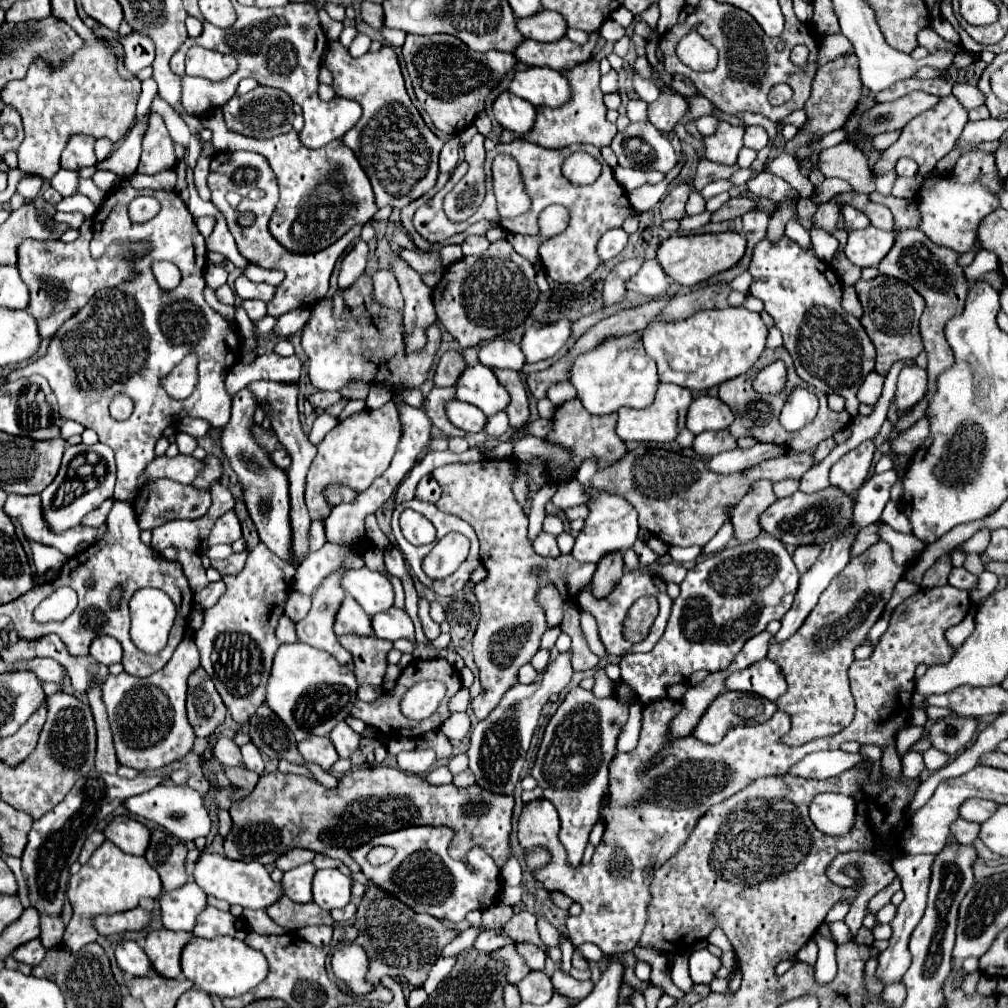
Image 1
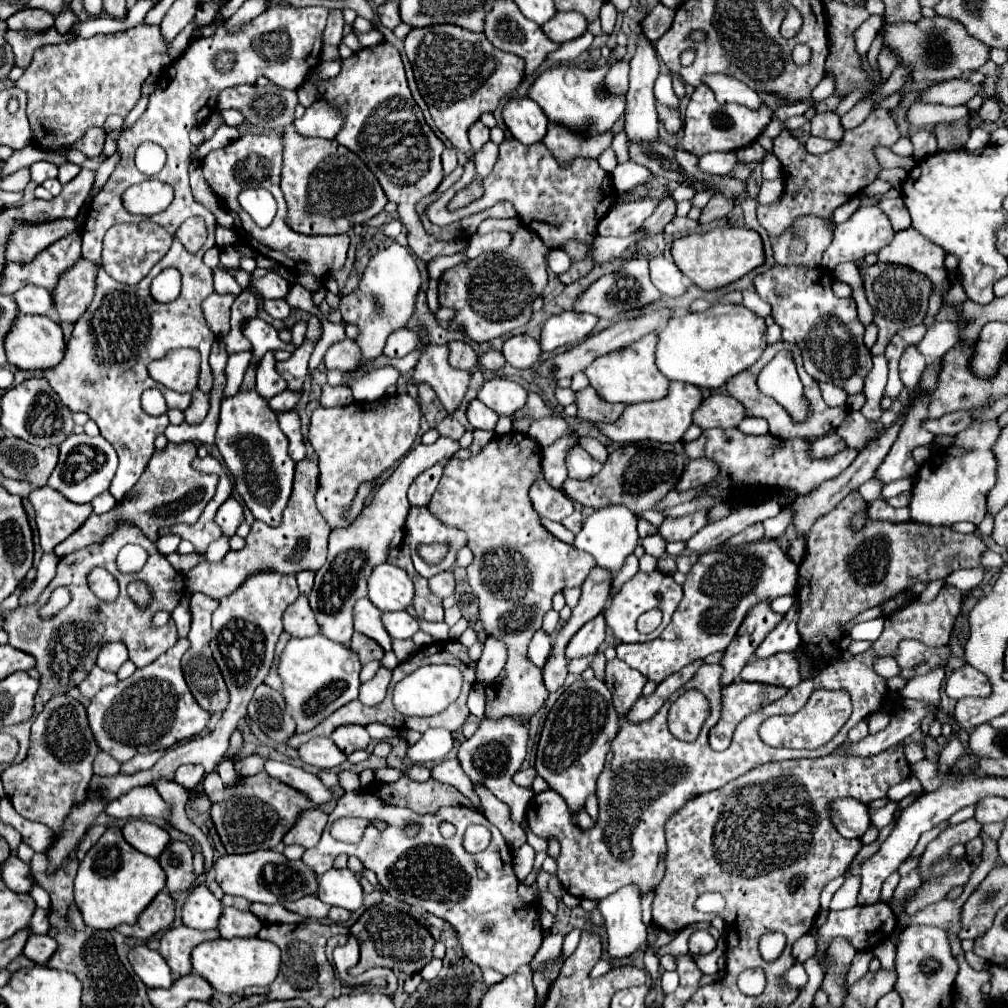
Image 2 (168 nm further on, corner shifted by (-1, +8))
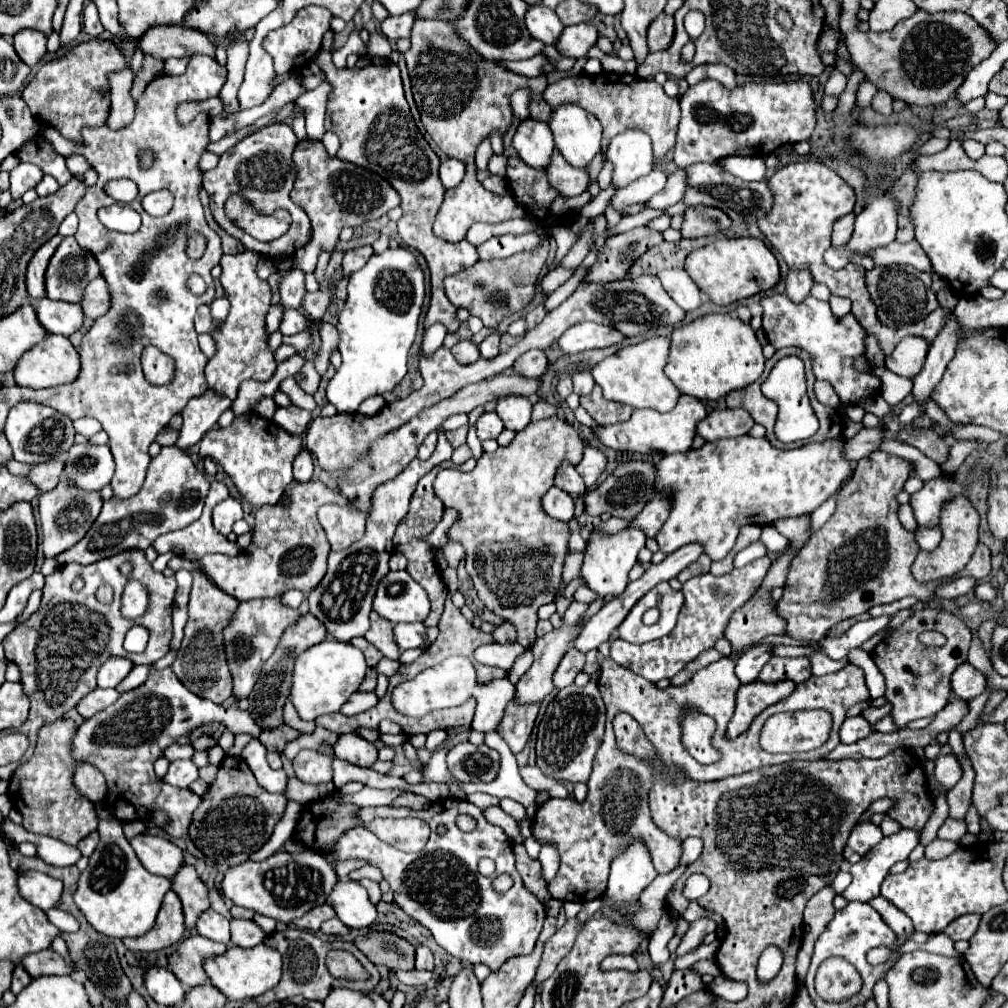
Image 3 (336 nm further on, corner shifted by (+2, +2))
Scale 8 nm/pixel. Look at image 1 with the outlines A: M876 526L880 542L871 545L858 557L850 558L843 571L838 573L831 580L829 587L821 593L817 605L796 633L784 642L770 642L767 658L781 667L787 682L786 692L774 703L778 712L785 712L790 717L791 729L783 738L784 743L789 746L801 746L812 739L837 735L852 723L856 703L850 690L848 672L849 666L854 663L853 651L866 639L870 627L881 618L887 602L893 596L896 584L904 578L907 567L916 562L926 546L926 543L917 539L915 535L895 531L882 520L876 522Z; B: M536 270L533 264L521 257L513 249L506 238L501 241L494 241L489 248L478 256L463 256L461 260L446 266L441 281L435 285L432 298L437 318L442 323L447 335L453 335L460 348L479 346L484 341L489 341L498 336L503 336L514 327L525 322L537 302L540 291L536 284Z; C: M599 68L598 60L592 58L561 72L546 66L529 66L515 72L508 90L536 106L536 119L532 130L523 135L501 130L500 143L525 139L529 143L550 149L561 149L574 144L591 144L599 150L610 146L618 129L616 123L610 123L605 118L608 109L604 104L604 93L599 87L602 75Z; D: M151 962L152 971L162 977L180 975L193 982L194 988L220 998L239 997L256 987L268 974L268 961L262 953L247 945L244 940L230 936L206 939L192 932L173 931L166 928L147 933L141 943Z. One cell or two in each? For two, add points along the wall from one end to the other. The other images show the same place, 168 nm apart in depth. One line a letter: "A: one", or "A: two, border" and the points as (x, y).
A: two, border (880, 542), (884, 541), (891, 548), (892, 559), (897, 564), (906, 567)
B: one
C: two, border (559, 72), (567, 80), (569, 86), (567, 100), (558, 106), (536, 106)
D: two, border (194, 938), (181, 949), (179, 957), (181, 974)

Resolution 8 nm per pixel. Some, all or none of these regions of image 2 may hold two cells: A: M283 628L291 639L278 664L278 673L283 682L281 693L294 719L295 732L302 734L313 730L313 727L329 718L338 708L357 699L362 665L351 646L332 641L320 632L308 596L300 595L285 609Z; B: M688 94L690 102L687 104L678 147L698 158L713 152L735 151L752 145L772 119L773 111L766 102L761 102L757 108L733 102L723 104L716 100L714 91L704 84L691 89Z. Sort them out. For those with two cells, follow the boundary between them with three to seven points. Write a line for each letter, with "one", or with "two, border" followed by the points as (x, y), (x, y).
A: two, border (320, 633), (302, 637), (291, 637)
B: one

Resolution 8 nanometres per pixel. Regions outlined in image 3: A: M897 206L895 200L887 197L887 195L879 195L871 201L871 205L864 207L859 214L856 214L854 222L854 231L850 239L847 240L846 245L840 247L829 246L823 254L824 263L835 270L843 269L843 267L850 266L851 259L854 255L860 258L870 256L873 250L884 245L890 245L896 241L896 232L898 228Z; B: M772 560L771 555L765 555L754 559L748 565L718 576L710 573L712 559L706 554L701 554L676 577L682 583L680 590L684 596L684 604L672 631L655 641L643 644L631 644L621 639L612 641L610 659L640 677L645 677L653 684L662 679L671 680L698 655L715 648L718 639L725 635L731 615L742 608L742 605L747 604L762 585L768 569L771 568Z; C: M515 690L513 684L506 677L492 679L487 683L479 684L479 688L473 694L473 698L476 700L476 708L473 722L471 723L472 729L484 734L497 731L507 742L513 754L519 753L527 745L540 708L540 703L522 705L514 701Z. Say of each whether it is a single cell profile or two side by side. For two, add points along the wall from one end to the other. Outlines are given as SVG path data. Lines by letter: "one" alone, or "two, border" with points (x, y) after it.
A: one
B: two, border (709, 572), (705, 571), (692, 576), (682, 584)
C: two, border (513, 699), (504, 707), (499, 722), (496, 725), (496, 730)

